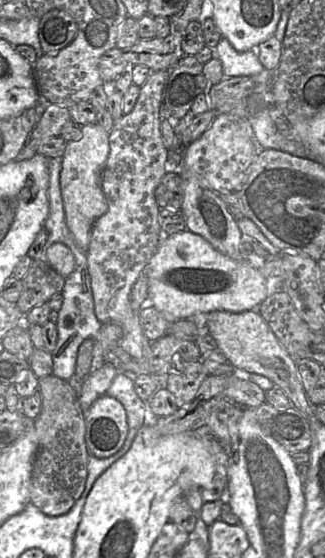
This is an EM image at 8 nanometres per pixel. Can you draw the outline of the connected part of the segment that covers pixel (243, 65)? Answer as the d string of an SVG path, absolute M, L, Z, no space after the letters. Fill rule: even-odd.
M224 37L215 47L215 56L222 63L225 77L253 76L265 69L257 56L257 47L246 52L238 52Z

